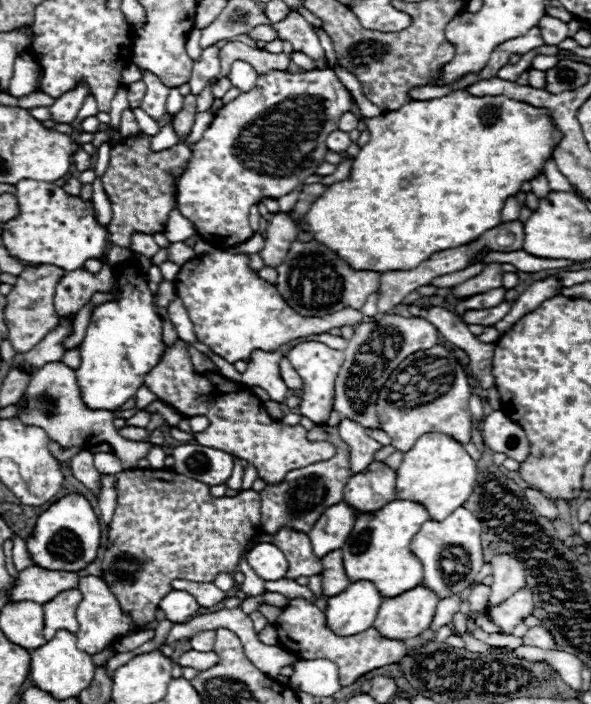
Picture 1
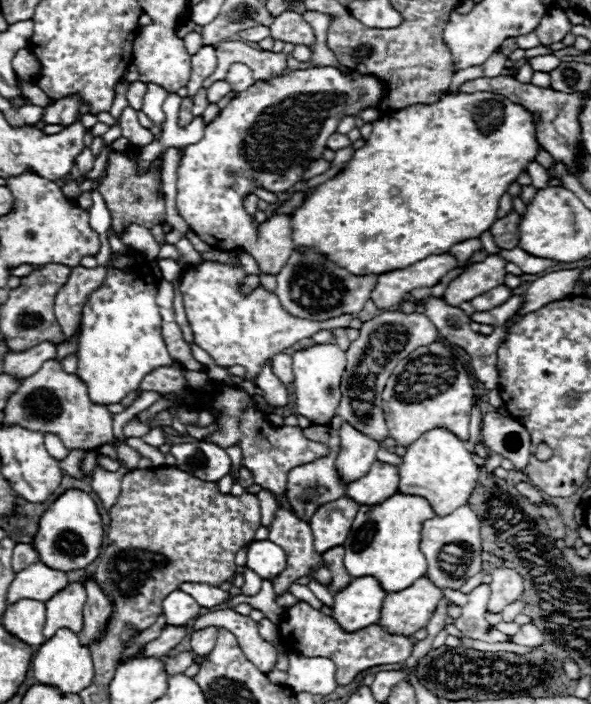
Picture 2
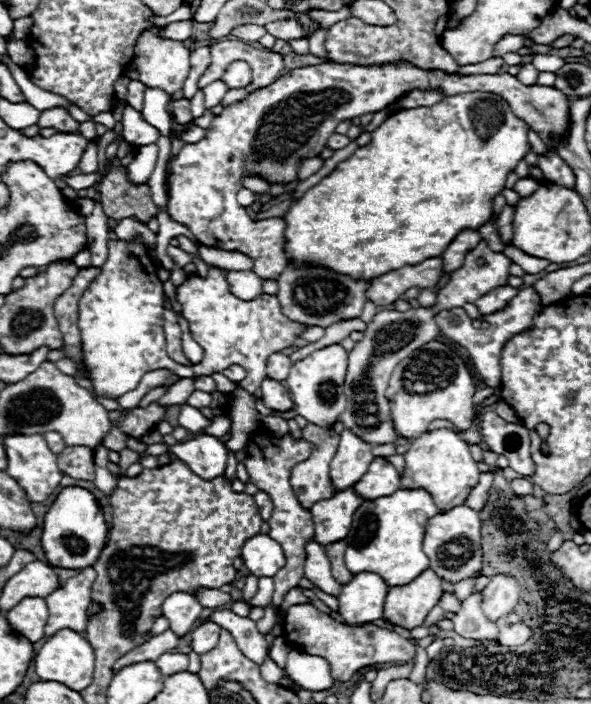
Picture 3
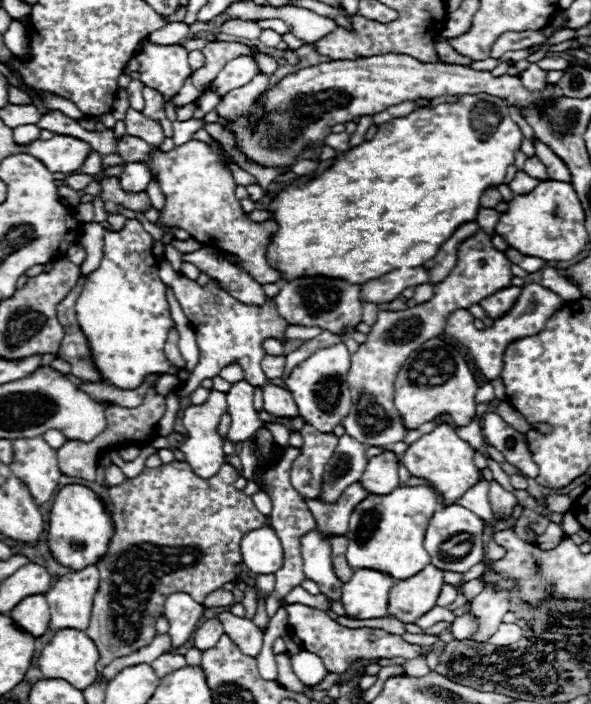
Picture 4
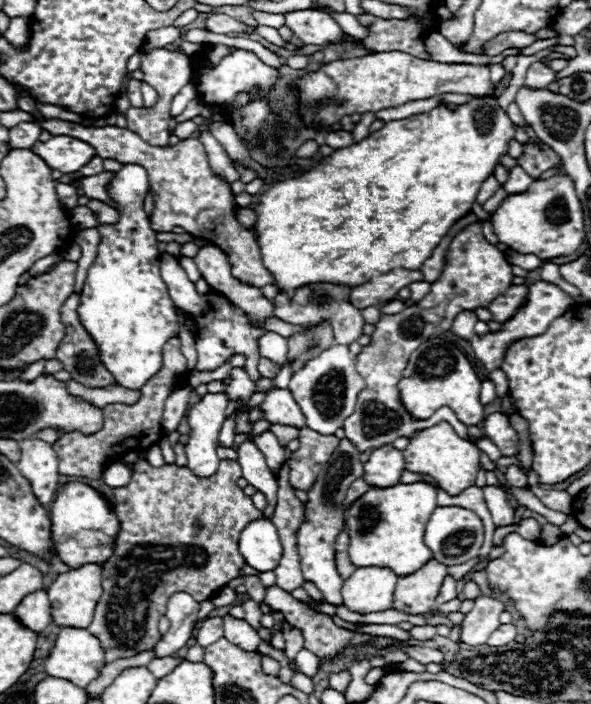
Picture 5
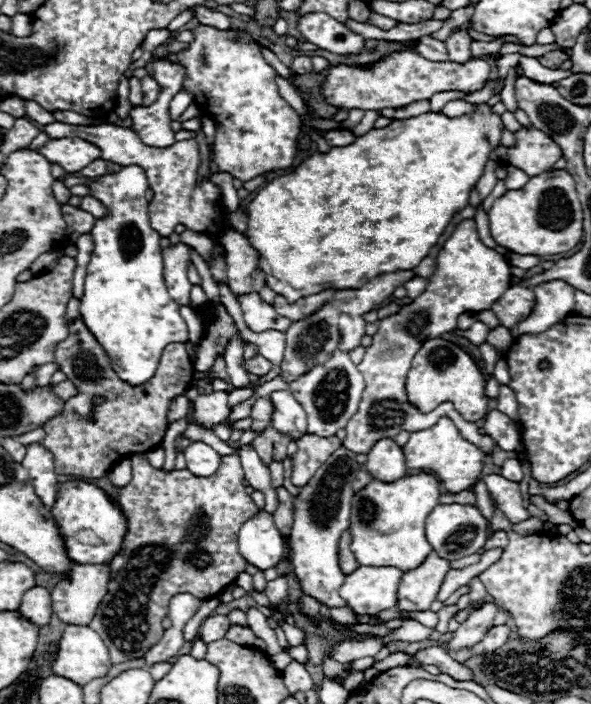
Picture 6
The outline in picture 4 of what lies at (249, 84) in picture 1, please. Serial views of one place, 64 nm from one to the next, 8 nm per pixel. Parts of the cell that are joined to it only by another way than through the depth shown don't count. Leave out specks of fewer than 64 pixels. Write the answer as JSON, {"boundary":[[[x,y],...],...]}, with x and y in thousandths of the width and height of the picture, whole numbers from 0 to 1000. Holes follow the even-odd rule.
{"boundary":[[[403,80],[403,82],[382,88],[382,94],[369,102],[369,108],[362,111],[362,116],[355,116],[355,122],[372,136],[382,136],[389,128],[416,122],[437,102],[440,99],[437,99],[437,91],[430,82]]]}

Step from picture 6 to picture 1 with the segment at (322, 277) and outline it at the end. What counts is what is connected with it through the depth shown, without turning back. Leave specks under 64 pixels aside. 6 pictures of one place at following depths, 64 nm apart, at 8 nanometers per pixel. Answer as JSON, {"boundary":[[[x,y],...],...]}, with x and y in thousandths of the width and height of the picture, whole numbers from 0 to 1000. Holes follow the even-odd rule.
{"boundary":[[[775,128],[751,139],[734,142],[714,142],[714,145],[690,145],[667,162],[646,162],[640,168],[618,168],[609,162],[604,146],[597,143],[592,159],[599,161],[607,170],[616,172],[619,182],[626,185],[626,202],[609,210],[602,224],[596,227],[592,253],[552,264],[552,273],[528,287],[525,298],[511,307],[518,327],[504,324],[504,338],[511,344],[525,344],[531,338],[535,344],[545,344],[548,349],[558,349],[572,366],[579,366],[592,381],[599,384],[633,384],[633,386],[660,386],[660,384],[694,384],[728,366],[734,358],[748,358],[755,352],[772,352],[782,347],[792,347],[795,341],[805,341],[816,335],[816,330],[836,324],[846,318],[846,298],[853,293],[853,284],[880,270],[883,256],[900,256],[910,241],[917,241],[917,230],[924,224],[934,224],[934,207],[951,196],[944,185],[937,185],[931,165],[920,153],[904,153],[887,145],[863,142],[856,136],[799,136],[788,128]]]}

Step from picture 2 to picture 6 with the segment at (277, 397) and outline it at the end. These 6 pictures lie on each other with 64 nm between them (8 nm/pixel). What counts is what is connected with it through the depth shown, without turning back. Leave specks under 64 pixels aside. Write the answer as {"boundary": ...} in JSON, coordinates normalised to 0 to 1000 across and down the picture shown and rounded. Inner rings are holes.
{"boundary":[[[487,554],[460,557],[460,571],[464,571],[460,605],[474,616],[484,616],[497,628],[504,628],[504,622],[511,622],[511,616],[518,616],[518,588],[514,588],[511,577]]]}

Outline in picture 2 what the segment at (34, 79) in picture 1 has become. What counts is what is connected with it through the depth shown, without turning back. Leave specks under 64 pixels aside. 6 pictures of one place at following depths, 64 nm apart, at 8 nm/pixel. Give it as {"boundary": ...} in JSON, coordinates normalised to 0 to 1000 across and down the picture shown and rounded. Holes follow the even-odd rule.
{"boundary":[[[47,68],[30,71],[30,77],[27,77],[24,85],[20,85],[20,94],[24,94],[27,108],[30,108],[34,114],[47,114],[47,116],[54,116],[54,111],[58,111],[58,108],[64,105],[64,99],[68,99],[64,85],[58,82],[58,77],[54,77]]]}

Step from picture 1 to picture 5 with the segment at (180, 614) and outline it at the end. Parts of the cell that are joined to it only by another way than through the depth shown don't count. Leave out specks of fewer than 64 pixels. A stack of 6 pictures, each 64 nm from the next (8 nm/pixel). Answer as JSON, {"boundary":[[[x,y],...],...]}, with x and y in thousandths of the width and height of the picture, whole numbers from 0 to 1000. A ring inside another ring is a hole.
{"boundary":[[[298,841],[284,852],[284,869],[281,878],[288,881],[288,892],[281,901],[274,901],[271,911],[261,918],[264,935],[294,932],[305,920],[315,918],[325,884],[338,866],[338,858],[315,841]]]}

